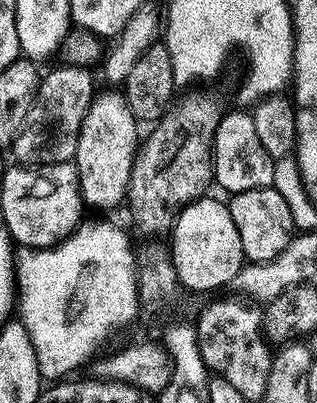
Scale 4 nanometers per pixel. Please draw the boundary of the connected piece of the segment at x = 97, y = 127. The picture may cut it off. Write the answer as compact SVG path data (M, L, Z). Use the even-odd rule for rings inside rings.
M97 91L84 115L82 130L78 134L78 146L74 163L80 176L80 193L85 205L91 208L116 208L125 203L128 180L131 177L132 159L136 156L138 121L130 110L123 91Z

